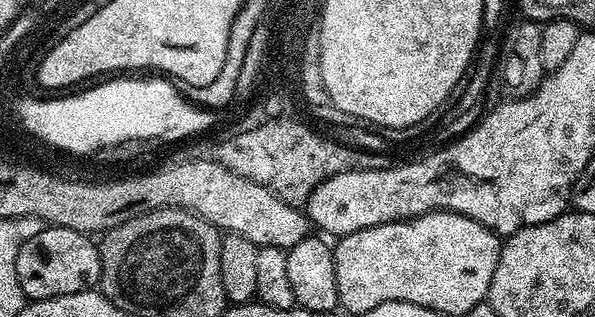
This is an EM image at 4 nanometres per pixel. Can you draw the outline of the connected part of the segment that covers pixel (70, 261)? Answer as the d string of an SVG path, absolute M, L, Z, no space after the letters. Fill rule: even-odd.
M46 226L20 247L16 269L18 282L29 301L78 294L99 285L100 249L91 235L69 228Z

